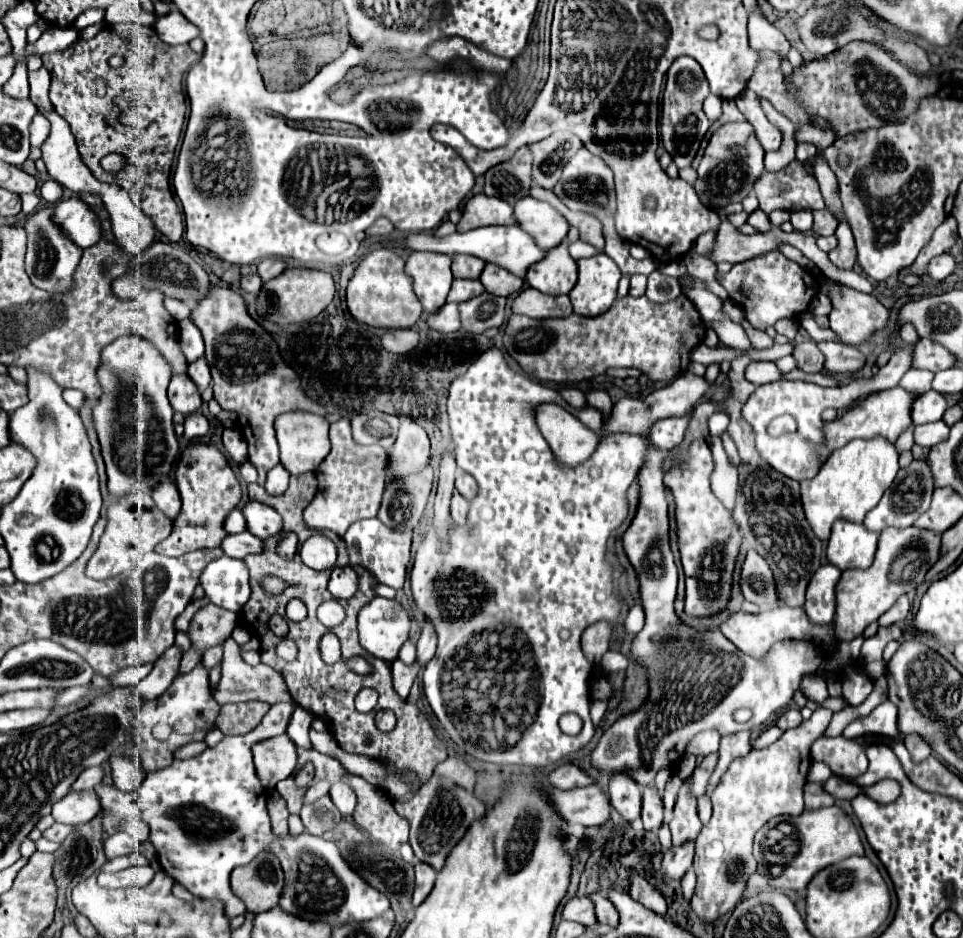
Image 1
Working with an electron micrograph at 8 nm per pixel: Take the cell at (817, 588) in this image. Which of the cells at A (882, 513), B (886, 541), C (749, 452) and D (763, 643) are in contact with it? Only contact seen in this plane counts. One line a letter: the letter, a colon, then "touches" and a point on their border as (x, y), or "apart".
A: apart
B: touches (834, 597)
C: touches (808, 583)
D: touches (812, 622)

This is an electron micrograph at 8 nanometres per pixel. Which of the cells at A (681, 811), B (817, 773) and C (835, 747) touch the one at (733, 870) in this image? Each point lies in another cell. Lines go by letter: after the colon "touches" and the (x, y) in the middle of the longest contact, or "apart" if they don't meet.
A: touches (699, 832)
B: touches (807, 772)
C: touches (809, 748)

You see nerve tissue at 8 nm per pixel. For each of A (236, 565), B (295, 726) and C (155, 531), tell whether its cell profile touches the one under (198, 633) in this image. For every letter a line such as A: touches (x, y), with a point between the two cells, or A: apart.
A: touches (224, 608)
B: apart
C: apart

